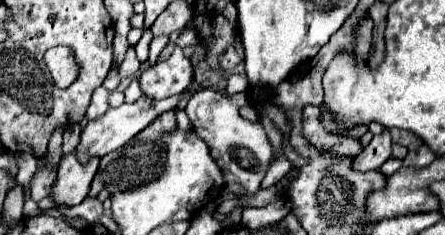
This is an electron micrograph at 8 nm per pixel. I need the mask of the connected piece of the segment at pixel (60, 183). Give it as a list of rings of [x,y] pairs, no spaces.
[[[74,153],[62,159],[58,177],[48,195],[54,201],[54,207],[74,207],[84,201],[84,197],[90,191],[90,183],[98,171],[98,161],[100,159],[94,157],[90,163],[80,165]]]

